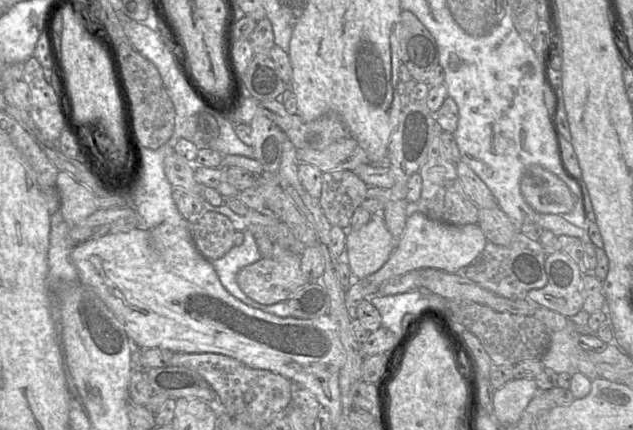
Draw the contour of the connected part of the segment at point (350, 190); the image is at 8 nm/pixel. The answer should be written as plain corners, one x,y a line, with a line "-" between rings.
335,170
322,175
320,207
332,225
350,228
354,211
362,205
369,186
354,171

